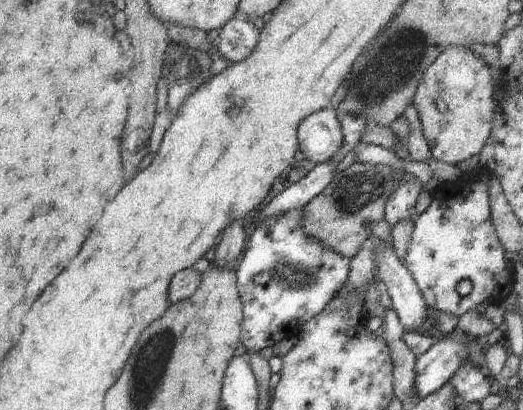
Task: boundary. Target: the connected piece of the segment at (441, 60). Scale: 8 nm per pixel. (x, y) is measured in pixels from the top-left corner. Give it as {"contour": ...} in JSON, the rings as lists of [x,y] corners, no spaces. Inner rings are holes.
{"contour":[[[448,46],[440,53],[420,78],[413,100],[432,159],[457,165],[480,153],[491,136],[491,122],[497,107],[494,94],[491,67],[472,50]],[[440,98],[448,106],[444,113],[436,107]]]}

